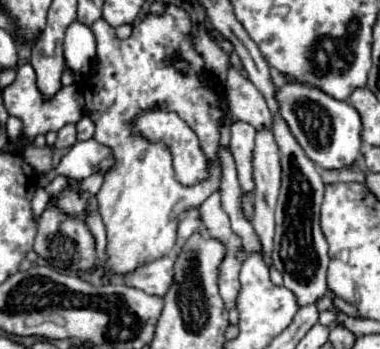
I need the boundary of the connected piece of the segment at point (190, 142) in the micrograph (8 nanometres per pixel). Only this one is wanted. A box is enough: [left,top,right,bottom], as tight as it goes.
[131,107,211,187]

